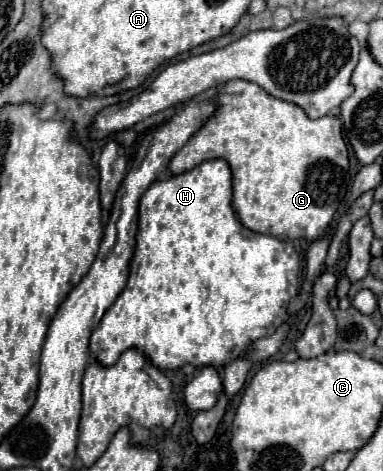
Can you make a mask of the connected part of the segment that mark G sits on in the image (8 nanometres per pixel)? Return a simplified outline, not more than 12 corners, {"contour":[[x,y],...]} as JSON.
{"contour":[[232,80],[170,160],[232,168],[252,232],[318,240],[350,170],[336,116]]}

